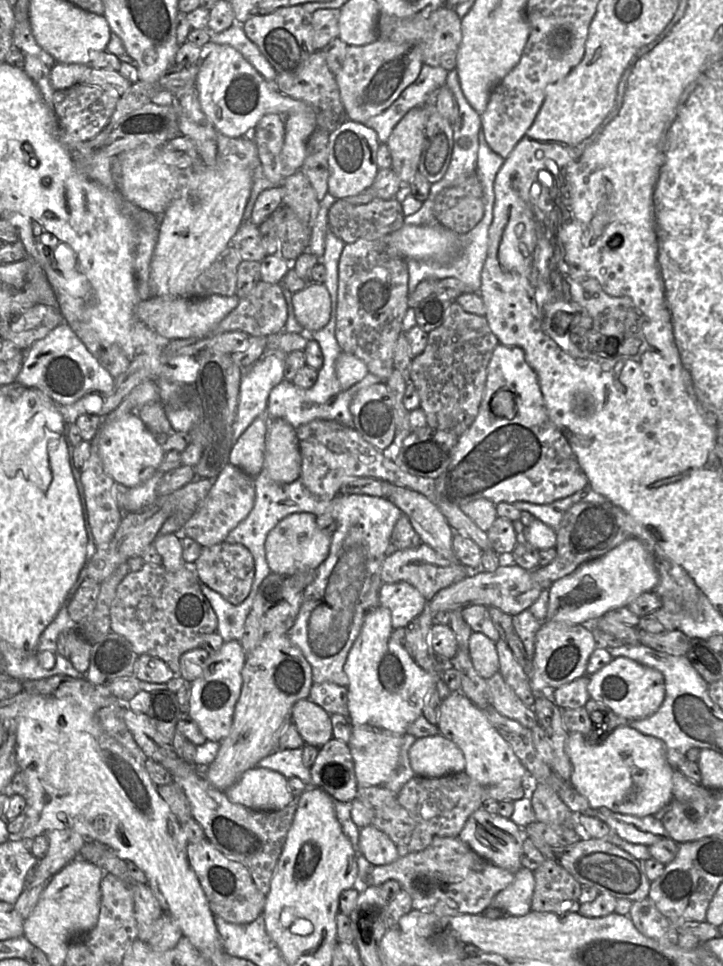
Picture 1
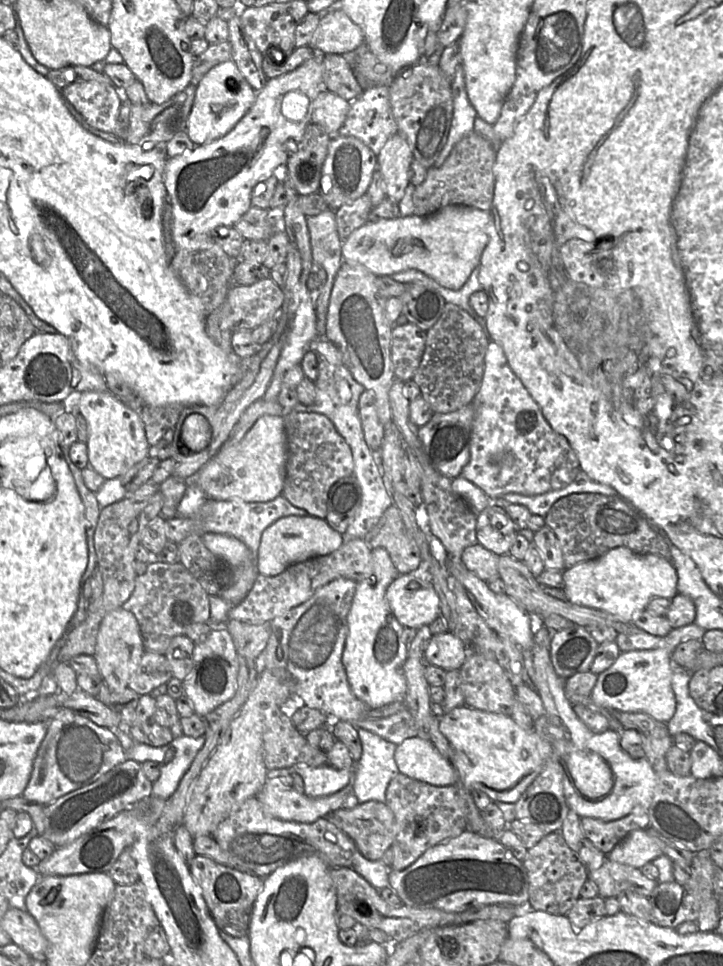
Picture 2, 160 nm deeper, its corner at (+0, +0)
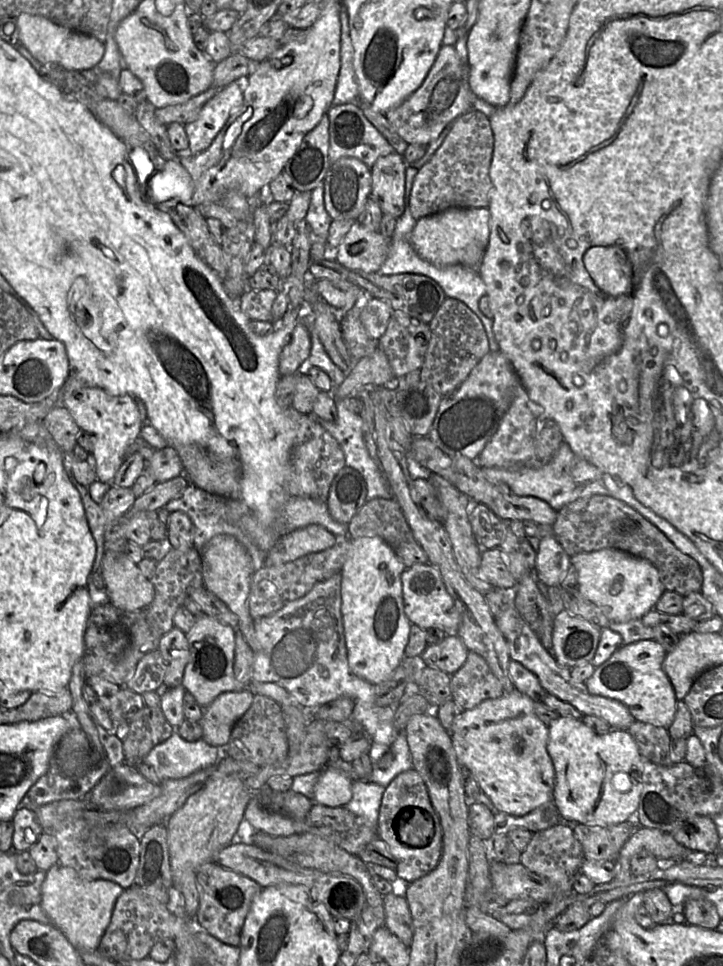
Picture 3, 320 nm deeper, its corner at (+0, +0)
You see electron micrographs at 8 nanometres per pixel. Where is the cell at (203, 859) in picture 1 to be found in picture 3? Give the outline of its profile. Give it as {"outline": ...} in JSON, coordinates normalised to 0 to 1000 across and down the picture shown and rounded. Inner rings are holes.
{"outline":[[[297,891],[282,893],[272,901],[275,924],[272,958],[311,977],[332,979],[335,961],[349,933],[362,920],[351,911],[311,899]]]}

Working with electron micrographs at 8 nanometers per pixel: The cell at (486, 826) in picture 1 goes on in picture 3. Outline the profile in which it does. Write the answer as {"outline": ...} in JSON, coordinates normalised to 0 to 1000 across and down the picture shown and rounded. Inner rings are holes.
{"outline":[[[714,712],[703,717],[697,717],[693,722],[672,724],[656,733],[642,735],[628,745],[622,763],[627,773],[636,791],[643,792],[657,803],[667,819],[679,827],[683,834],[692,840],[711,845],[722,845],[730,843],[744,834],[765,827],[765,817],[768,813],[768,795],[757,777],[759,765],[759,755],[741,740],[739,735],[739,726],[728,718],[716,715]]]}

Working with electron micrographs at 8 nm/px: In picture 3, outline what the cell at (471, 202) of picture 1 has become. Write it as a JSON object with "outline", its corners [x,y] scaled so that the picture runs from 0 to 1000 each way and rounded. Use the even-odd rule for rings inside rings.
{"outline":[[[651,113],[631,122],[609,152],[571,186],[566,209],[571,226],[577,229],[627,214],[675,215],[682,150],[678,125],[667,116]]]}

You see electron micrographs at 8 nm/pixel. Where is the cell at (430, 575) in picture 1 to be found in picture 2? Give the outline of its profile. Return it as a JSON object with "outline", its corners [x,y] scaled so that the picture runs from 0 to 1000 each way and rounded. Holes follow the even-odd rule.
{"outline":[[[490,557],[476,560],[469,568],[456,573],[433,577],[419,582],[405,584],[382,596],[358,594],[343,616],[331,625],[324,626],[318,630],[315,634],[315,640],[317,642],[331,642],[351,647],[372,646],[376,641],[391,637],[402,629],[422,623],[437,613],[438,610],[466,598],[480,598],[497,602],[510,596],[515,592],[513,571],[513,567],[502,558]]]}

